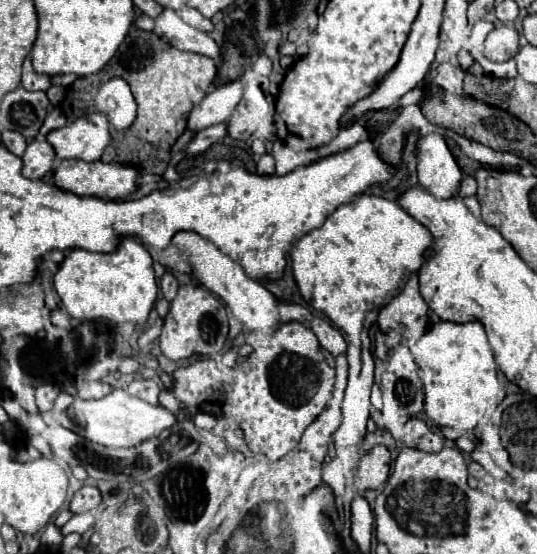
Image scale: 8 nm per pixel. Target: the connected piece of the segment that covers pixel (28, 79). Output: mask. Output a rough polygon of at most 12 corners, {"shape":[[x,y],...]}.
{"shape":[[31,60],[23,62],[21,86],[27,90],[47,90],[51,78],[37,74]]}

